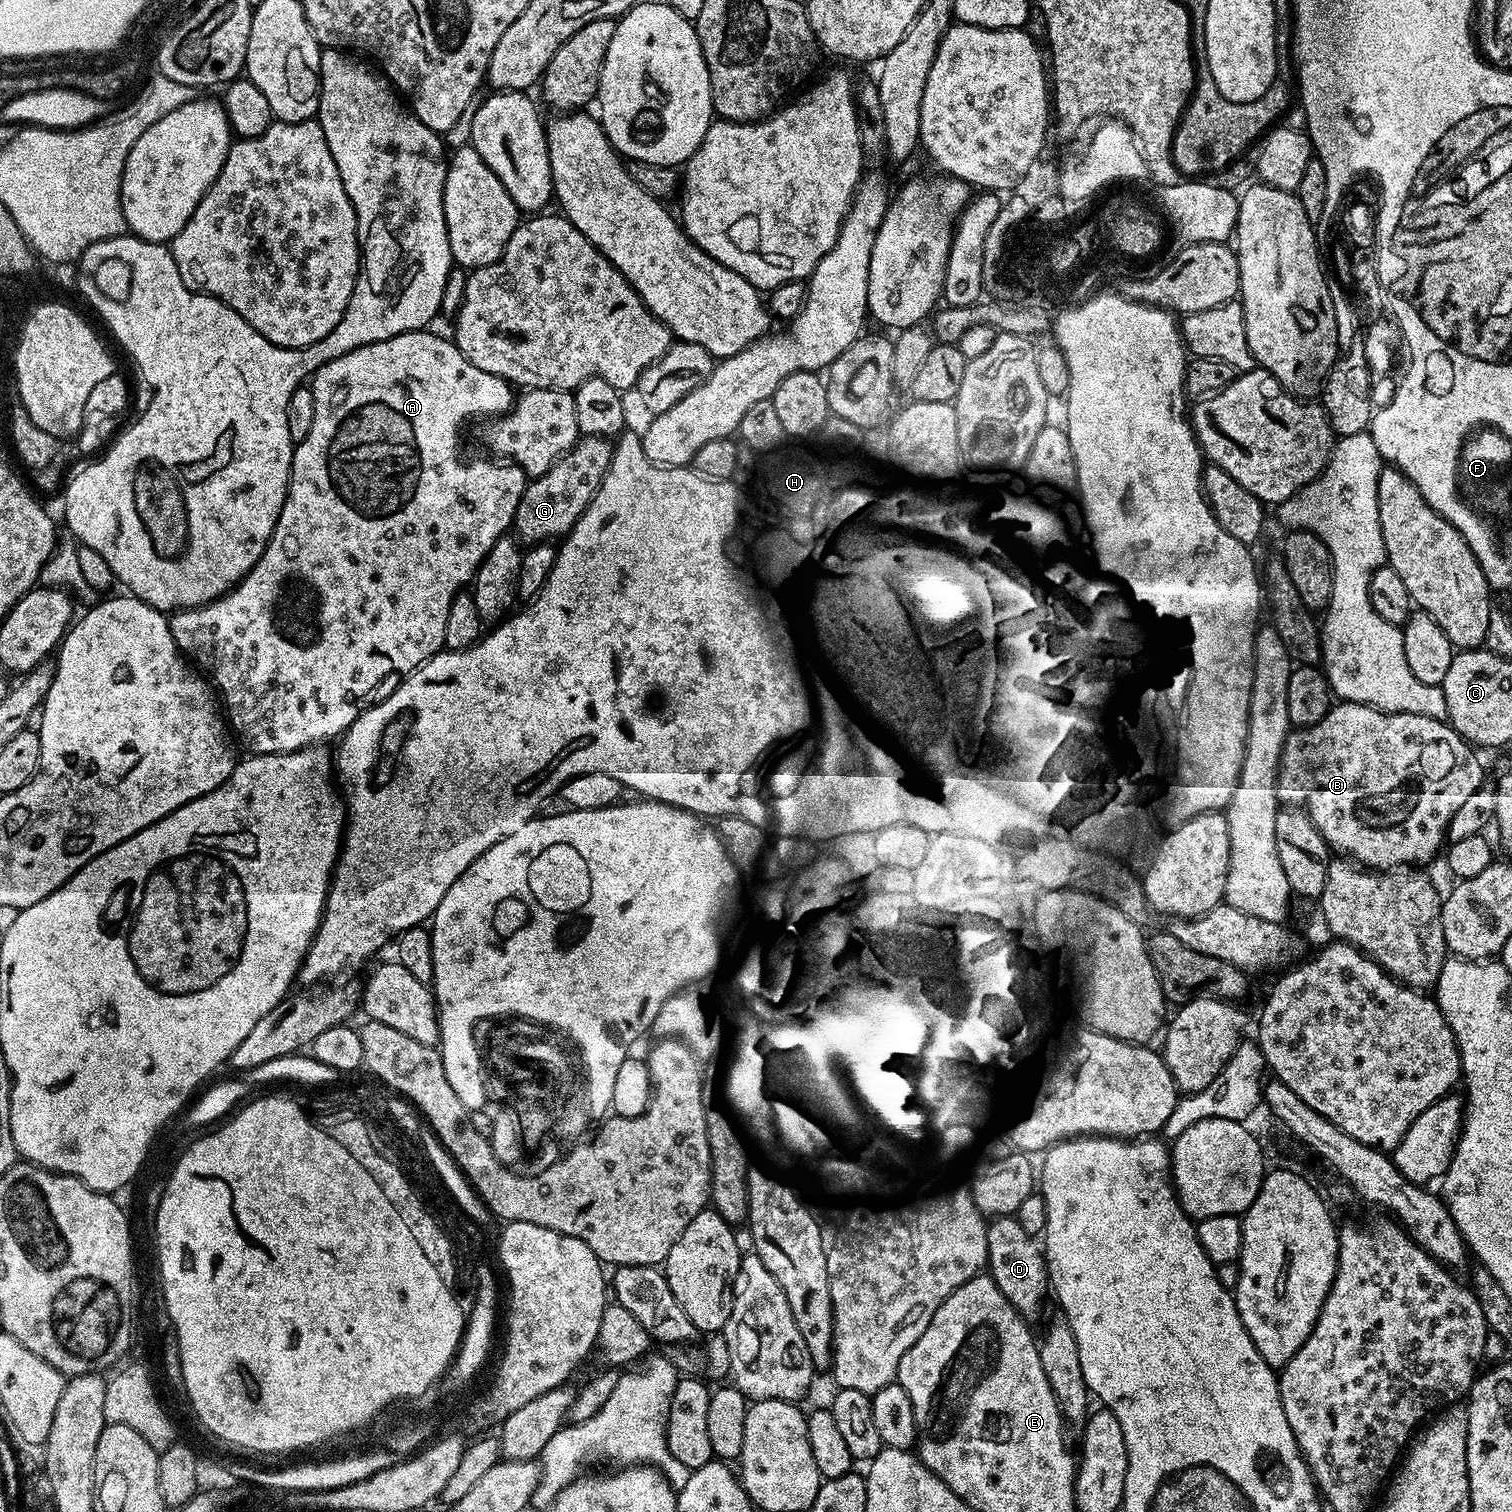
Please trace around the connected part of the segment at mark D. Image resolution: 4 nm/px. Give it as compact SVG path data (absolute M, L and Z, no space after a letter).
M999 1216L988 1224L987 1271L992 1280L1002 1290L1002 1294L1020 1311L1021 1316L1033 1318L1044 1308L1044 1299L1050 1296L1048 1261L1037 1237L1022 1230L1016 1216Z

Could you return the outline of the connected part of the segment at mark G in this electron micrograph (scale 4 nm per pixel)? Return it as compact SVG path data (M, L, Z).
M581 435L541 476L529 479L517 504L514 532L516 530L522 539L528 540L524 542L552 542L555 536L567 536L606 474L612 460L612 449L613 445L603 436Z

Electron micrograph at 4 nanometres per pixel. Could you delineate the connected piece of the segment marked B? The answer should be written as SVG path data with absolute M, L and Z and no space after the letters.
M1349 700L1336 702L1326 714L1326 718L1322 718L1322 722L1309 728L1296 728L1289 735L1284 744L1284 759L1280 762L1280 799L1285 805L1302 808L1308 813L1314 824L1318 826L1322 838L1326 838L1328 847L1332 849L1333 853L1343 854L1369 870L1399 870L1415 864L1424 866L1427 860L1435 858L1436 851L1440 847L1440 851L1445 847L1448 823L1452 821L1454 814L1458 814L1462 802L1466 802L1466 798L1470 798L1470 794L1474 794L1485 783L1484 768L1475 754L1477 755L1473 745L1463 740L1452 729L1452 725L1444 720L1435 720L1422 714L1383 712L1369 704L1359 704Z

